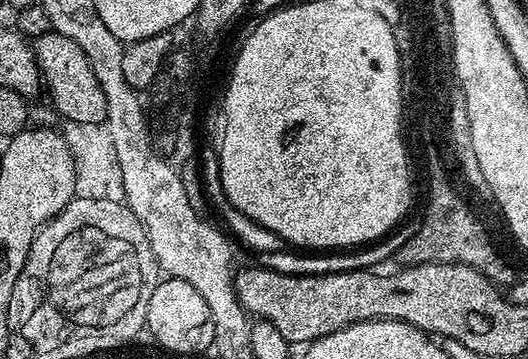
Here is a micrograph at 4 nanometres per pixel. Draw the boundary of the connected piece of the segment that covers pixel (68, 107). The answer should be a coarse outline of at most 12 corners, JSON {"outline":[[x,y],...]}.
{"outline":[[52,30],[31,45],[61,120],[104,124],[83,50]]}

